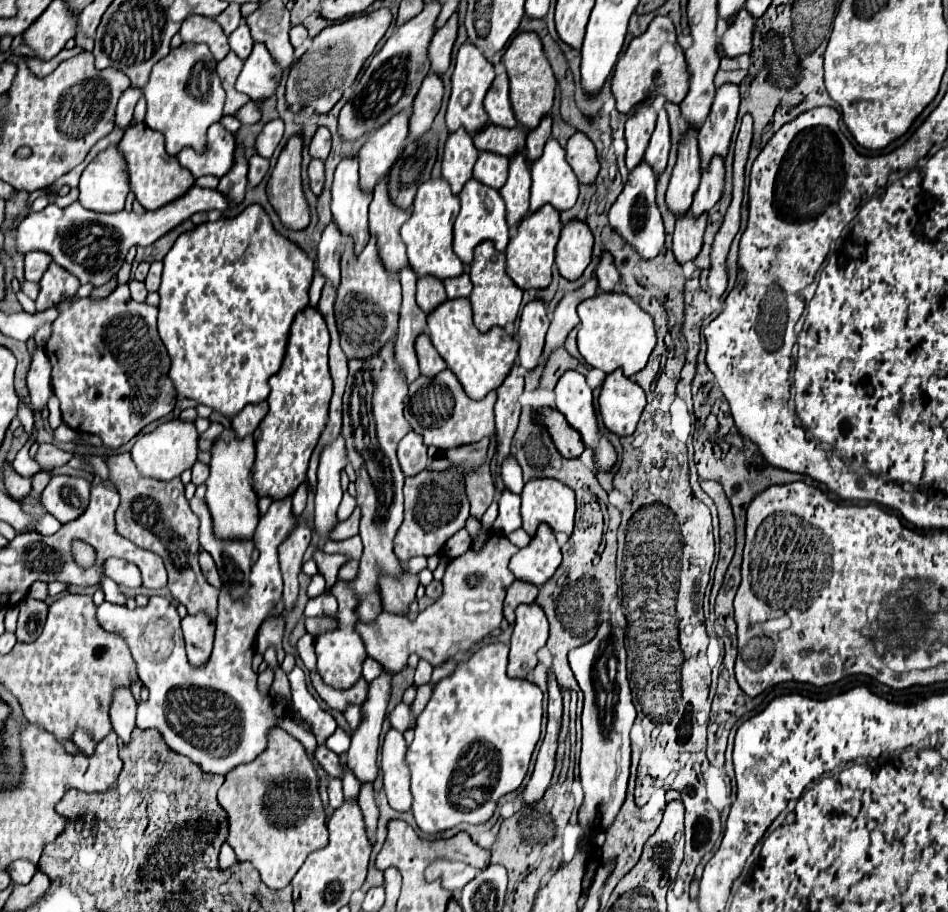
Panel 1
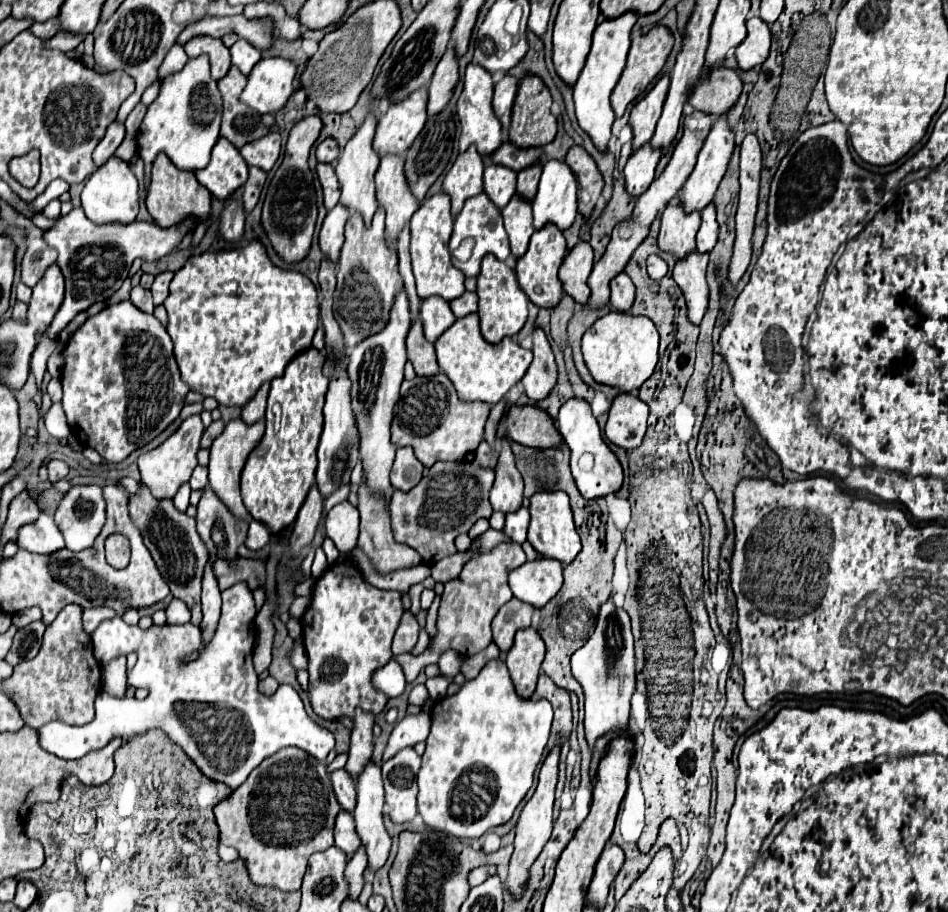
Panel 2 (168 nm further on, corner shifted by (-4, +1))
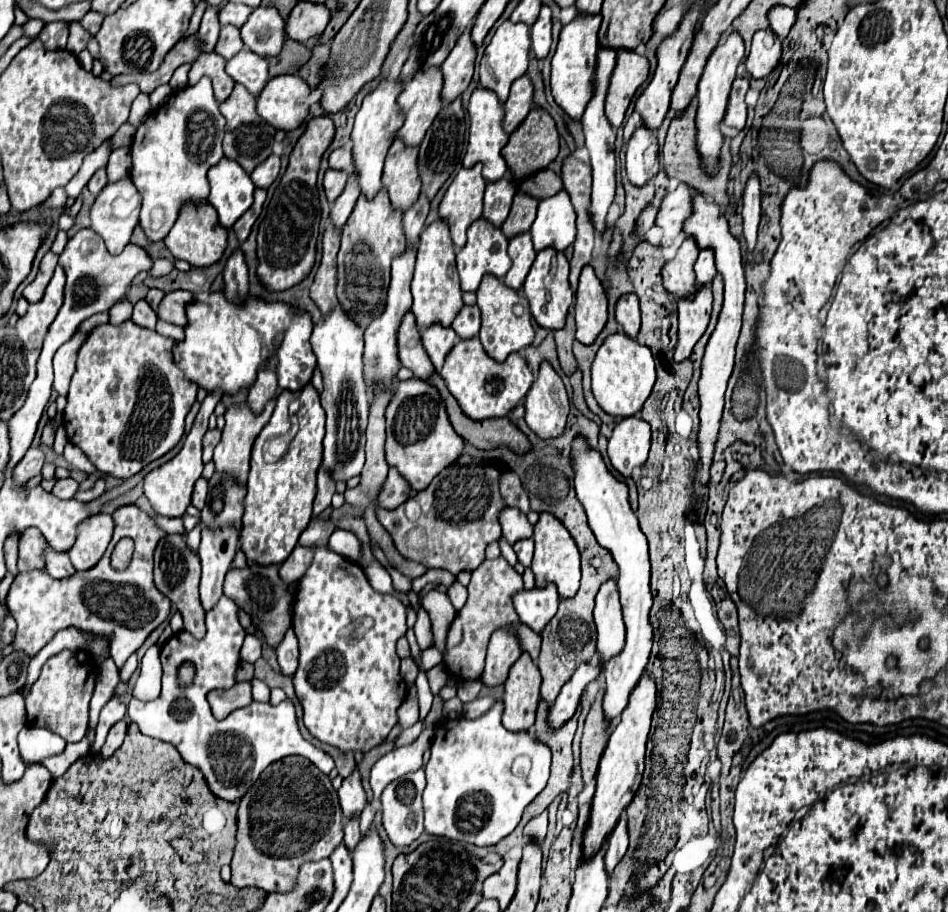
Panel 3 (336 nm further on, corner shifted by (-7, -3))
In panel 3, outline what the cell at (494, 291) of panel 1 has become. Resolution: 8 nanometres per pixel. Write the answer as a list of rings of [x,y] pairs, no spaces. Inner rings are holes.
[[[486,276],[486,278],[482,278],[476,298],[478,298],[476,304],[482,312],[482,328],[480,328],[478,338],[490,358],[494,358],[496,362],[504,362],[508,358],[508,354],[518,352],[534,342],[534,328],[530,324],[530,308],[528,308],[528,302],[522,292],[514,292],[514,290],[506,288],[502,284],[502,280]],[[516,306],[520,306],[522,312],[516,310]]]

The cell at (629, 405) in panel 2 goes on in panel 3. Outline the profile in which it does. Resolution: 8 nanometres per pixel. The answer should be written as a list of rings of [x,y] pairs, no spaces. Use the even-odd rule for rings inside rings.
[[[624,418],[616,424],[608,440],[608,458],[622,478],[630,478],[634,470],[646,462],[648,450],[650,426],[642,418]]]

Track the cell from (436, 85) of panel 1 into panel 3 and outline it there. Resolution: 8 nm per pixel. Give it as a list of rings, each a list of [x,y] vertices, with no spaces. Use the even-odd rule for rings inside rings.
[[[472,24],[462,32],[456,46],[448,54],[448,58],[442,64],[444,72],[444,88],[442,88],[442,100],[452,102],[458,98],[470,84],[474,74],[474,62],[476,62],[476,46],[470,38]]]

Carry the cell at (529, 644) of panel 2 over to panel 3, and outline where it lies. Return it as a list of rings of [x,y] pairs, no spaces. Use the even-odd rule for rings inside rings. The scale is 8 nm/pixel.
[[[522,654],[510,668],[504,684],[502,724],[510,732],[526,732],[536,718],[540,702],[540,670],[528,654]]]

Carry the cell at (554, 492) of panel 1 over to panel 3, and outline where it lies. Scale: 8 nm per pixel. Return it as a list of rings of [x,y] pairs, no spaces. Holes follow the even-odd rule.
[[[552,514],[540,516],[538,524],[534,526],[532,538],[534,538],[532,572],[536,578],[536,586],[544,588],[546,584],[556,584],[560,600],[572,598],[580,586],[580,552],[576,548],[576,542],[570,538],[570,534],[564,530],[564,526]]]

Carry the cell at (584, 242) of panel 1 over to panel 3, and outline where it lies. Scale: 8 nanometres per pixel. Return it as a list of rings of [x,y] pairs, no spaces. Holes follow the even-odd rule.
[[[586,266],[580,274],[578,294],[576,294],[576,340],[590,346],[596,342],[598,334],[604,330],[608,312],[606,312],[606,292],[596,278],[592,266]]]

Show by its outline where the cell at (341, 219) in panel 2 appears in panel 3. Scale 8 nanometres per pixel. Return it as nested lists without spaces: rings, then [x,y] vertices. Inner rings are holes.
[[[354,168],[354,170],[352,170],[352,174],[350,174],[350,178],[348,178],[348,182],[346,182],[344,192],[338,196],[338,200],[334,202],[332,212],[330,212],[330,220],[332,220],[338,228],[346,224],[346,220],[348,220],[350,212],[354,210],[354,204],[356,204],[358,196],[360,196],[360,186],[358,186],[358,170]]]

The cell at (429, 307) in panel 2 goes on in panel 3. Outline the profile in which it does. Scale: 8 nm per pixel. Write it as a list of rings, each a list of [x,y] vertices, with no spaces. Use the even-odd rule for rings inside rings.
[[[430,326],[430,330],[422,330],[420,336],[422,336],[422,344],[436,368],[436,374],[440,374],[448,352],[458,342],[458,336],[454,334],[452,328],[442,328],[442,326]]]

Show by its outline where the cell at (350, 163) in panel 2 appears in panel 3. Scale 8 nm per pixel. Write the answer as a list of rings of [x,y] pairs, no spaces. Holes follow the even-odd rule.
[[[382,80],[370,94],[364,96],[362,106],[356,114],[356,122],[354,122],[354,130],[352,130],[352,152],[354,152],[354,166],[360,170],[360,188],[362,194],[366,194],[368,198],[374,198],[376,192],[382,188],[382,168],[384,168],[384,158],[388,148],[392,146],[394,134],[398,132],[398,128],[402,126],[404,114],[402,110],[398,110],[396,98],[402,92],[404,84],[400,80]]]

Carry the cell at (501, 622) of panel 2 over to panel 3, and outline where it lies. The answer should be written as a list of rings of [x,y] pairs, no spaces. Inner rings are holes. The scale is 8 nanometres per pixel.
[[[506,630],[494,632],[490,638],[490,646],[488,646],[482,684],[490,688],[504,684],[512,664],[520,658],[520,654],[522,654],[520,646],[512,632],[506,632]]]

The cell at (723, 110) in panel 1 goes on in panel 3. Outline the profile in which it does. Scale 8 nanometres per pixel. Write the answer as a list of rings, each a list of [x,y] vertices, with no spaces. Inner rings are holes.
[[[678,184],[676,190],[668,192],[658,208],[656,214],[656,226],[660,226],[664,230],[662,240],[660,240],[660,248],[666,248],[672,244],[672,240],[676,236],[682,236],[682,222],[686,220],[686,216],[690,216],[690,194],[694,190],[688,184]]]

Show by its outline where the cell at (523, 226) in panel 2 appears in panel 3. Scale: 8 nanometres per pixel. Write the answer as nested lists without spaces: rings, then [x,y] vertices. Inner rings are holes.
[[[522,234],[518,238],[512,238],[508,242],[508,256],[512,258],[512,268],[510,272],[504,276],[502,282],[506,282],[508,288],[512,290],[520,290],[522,284],[524,284],[524,278],[536,258],[536,252],[534,252],[534,246],[532,246],[532,238],[530,234]]]

